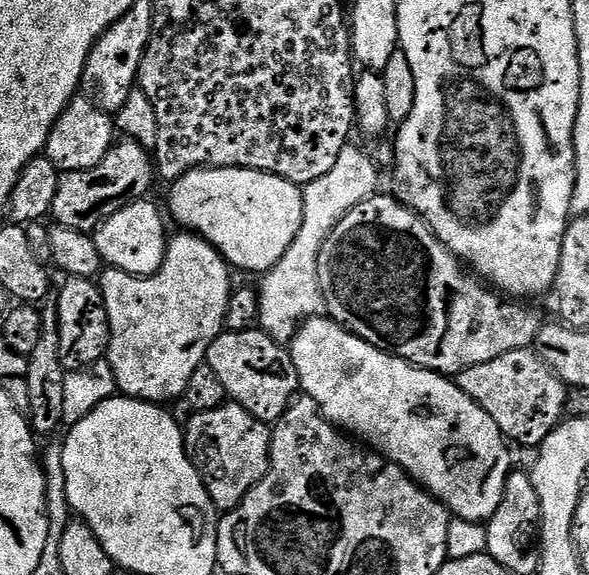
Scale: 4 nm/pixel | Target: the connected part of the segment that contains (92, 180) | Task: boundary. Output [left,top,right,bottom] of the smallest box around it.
[51,138,157,233]

